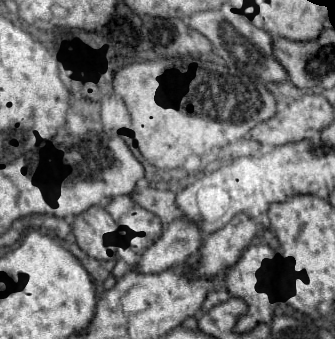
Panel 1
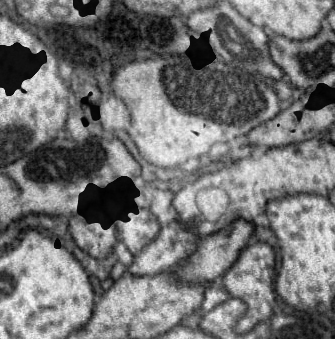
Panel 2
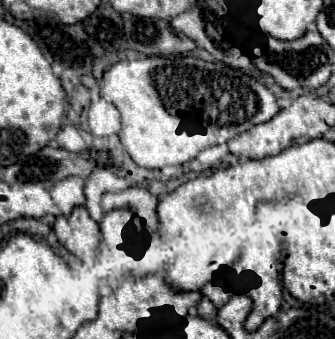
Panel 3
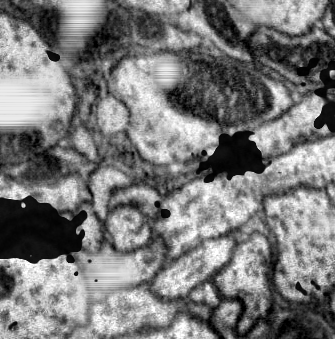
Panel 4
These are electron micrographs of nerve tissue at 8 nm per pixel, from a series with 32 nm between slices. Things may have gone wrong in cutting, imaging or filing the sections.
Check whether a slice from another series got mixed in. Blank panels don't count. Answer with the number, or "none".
none

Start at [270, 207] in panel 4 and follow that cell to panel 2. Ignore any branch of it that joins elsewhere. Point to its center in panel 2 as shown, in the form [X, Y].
[318, 259]

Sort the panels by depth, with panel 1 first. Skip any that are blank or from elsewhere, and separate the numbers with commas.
1, 2, 3, 4

